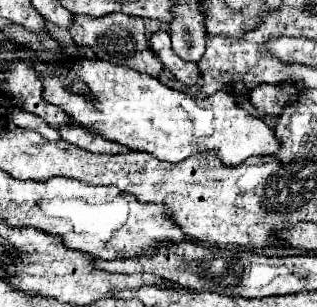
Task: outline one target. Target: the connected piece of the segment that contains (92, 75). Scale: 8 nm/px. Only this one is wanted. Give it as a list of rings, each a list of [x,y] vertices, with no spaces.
[[[35,58],[33,68],[39,72],[43,82],[43,100],[61,106],[75,124],[97,132],[105,140],[123,144],[131,150],[149,152],[171,164],[199,152],[215,152],[225,166],[235,166],[249,156],[267,156],[279,148],[273,130],[261,118],[247,114],[247,110],[239,106],[237,98],[221,90],[199,100],[185,92],[171,90],[147,74],[103,60],[77,58],[67,66],[67,82],[83,82],[91,96],[91,100],[87,100],[87,94],[71,92],[67,84],[61,82],[59,74],[53,72],[55,64]]]

